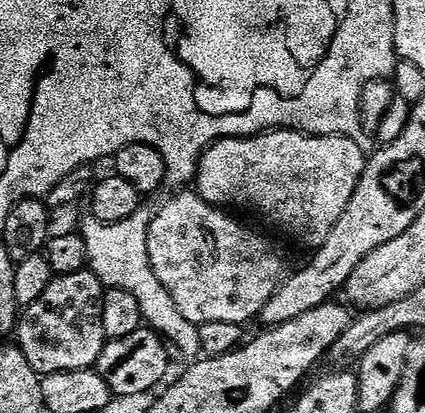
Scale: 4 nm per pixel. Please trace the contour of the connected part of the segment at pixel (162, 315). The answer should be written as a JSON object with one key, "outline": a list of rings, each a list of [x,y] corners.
{"outline":[[[143,217],[114,223],[112,225],[114,231],[124,231],[124,244],[120,247],[120,259],[93,258],[90,270],[104,282],[105,288],[117,287],[134,293],[134,297],[138,297],[138,305],[142,305],[142,317],[145,324],[157,335],[167,340],[175,350],[177,347],[184,355],[199,356],[201,354],[199,326],[186,321],[186,317],[182,317],[178,305],[174,305],[174,297],[170,297],[170,293],[152,272],[148,256],[148,224],[149,220]]]}

